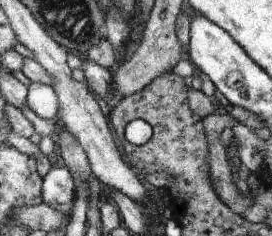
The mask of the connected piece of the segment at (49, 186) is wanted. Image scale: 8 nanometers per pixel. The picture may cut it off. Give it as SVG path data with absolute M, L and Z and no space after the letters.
M67 167L52 168L44 177L44 201L52 204L72 204L76 197L76 184Z

